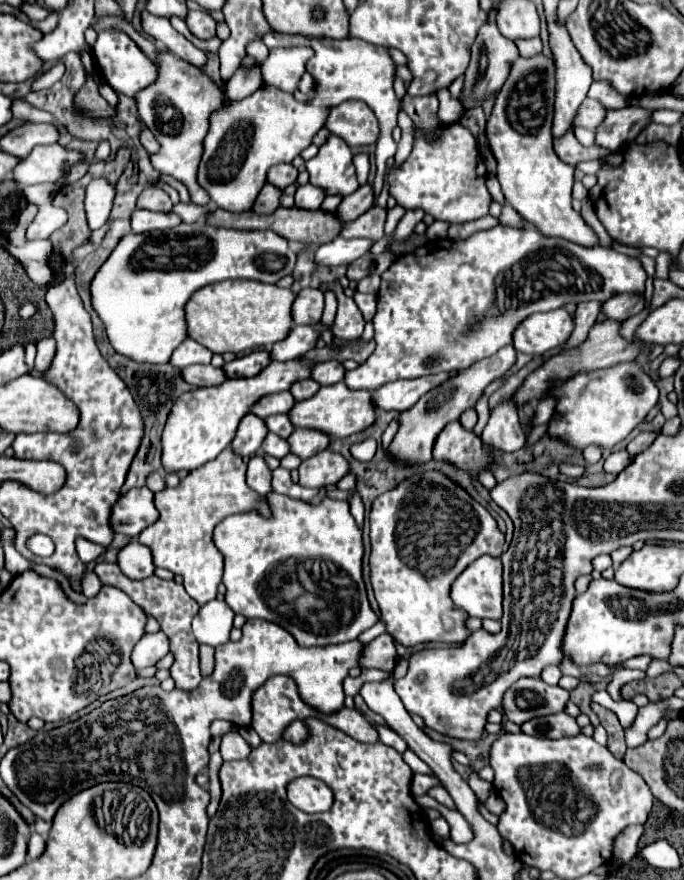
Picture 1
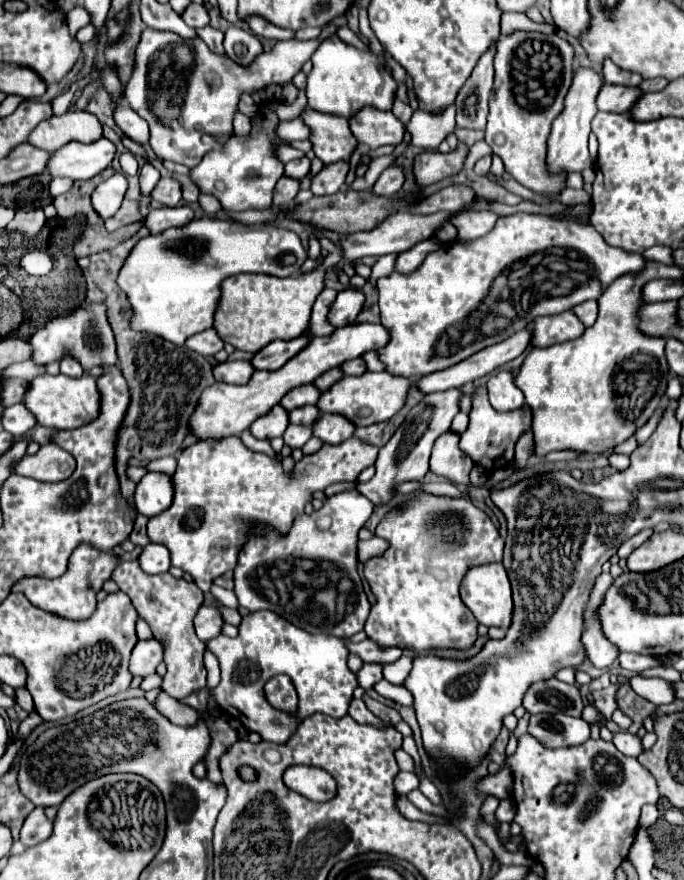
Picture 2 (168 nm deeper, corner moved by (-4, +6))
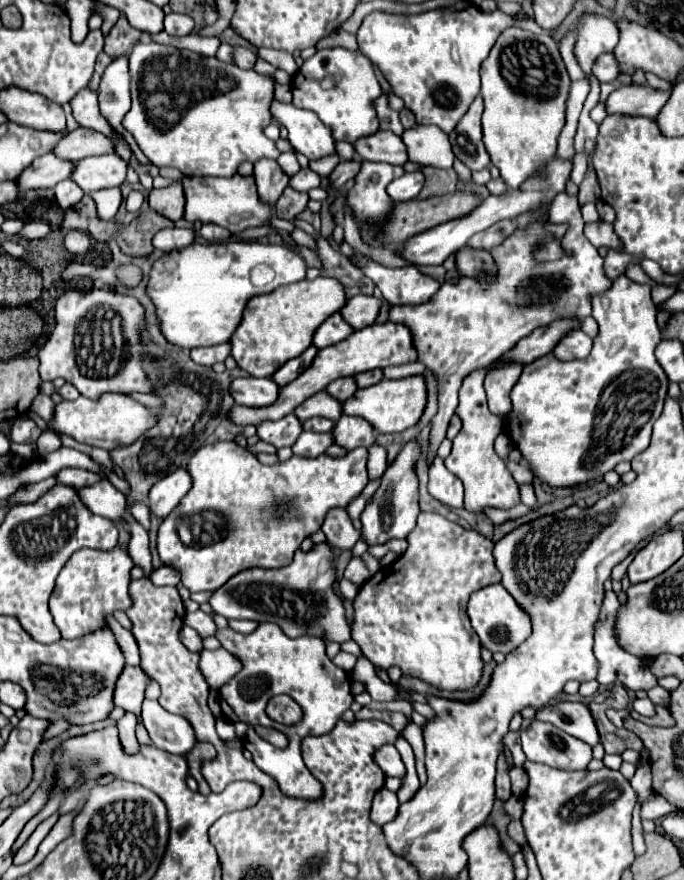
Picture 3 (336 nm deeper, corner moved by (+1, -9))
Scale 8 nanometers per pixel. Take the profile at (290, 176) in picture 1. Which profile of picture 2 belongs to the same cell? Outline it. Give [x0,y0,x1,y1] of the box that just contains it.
[284,156,310,178]

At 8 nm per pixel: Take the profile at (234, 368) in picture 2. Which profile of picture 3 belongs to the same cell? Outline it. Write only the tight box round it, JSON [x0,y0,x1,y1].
[231,377,279,407]

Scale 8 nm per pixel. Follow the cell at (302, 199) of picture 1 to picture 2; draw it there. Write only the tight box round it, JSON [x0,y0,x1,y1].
[310,162,348,196]

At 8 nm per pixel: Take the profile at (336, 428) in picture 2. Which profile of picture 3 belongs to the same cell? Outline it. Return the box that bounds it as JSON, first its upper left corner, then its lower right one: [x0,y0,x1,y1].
[333,415,377,449]

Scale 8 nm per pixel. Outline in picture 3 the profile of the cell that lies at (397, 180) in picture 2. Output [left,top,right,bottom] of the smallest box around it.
[387,171,425,201]

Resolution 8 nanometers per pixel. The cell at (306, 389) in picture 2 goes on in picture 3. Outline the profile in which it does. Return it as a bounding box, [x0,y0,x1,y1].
[295,391,341,421]

